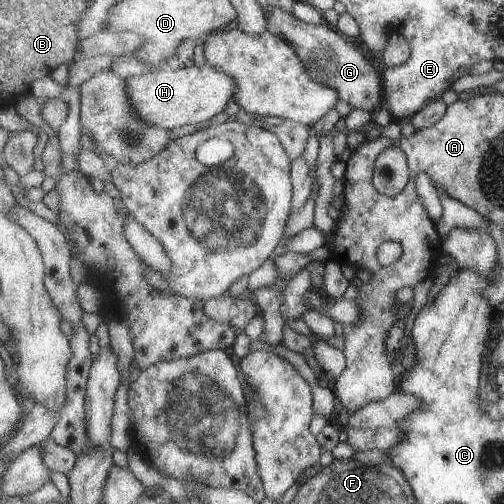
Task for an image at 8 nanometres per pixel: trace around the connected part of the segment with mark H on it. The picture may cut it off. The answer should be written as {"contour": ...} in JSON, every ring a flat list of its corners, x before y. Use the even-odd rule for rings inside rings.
{"contour":[[205,62,203,66,195,64,191,68,171,70,163,68,153,74,145,73,127,79,131,104,143,122,159,126,163,130,175,130,187,124,209,122,213,116,221,114,233,100,237,82,231,74,219,72,215,66]]}

